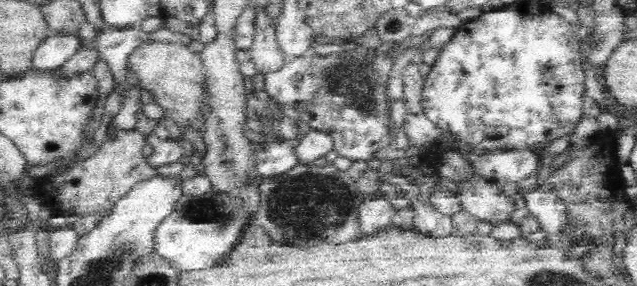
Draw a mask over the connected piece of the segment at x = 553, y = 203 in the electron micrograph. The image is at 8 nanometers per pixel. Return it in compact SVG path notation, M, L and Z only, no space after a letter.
M535 189L524 194L524 199L530 214L537 217L542 230L549 234L559 234L568 227L568 206L558 196Z

